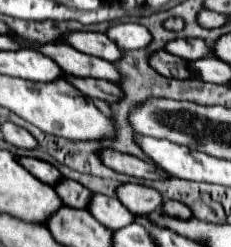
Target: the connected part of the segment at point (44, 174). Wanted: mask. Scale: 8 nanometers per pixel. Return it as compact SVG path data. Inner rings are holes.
M22 157L20 163L26 165L26 169L32 171L34 177L38 177L40 181L44 181L44 183L48 183L48 185L56 185L56 183L62 181L62 173L60 173L54 165L46 163L46 161L32 159L32 157Z

